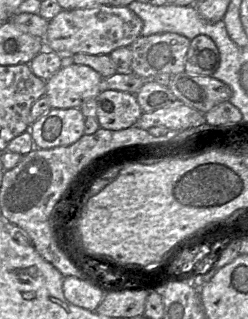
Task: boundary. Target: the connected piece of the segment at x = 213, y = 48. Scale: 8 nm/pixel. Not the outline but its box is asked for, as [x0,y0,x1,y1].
[185,35,219,76]

